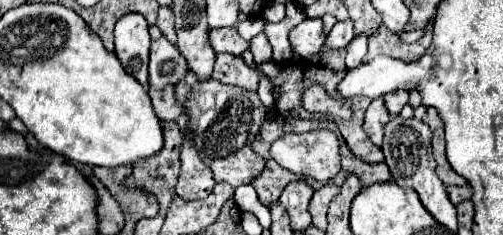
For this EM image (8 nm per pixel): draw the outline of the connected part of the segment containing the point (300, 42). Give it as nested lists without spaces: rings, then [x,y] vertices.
[[[305,18],[289,34],[291,48],[297,54],[301,54],[303,58],[317,54],[323,46],[323,40],[325,40],[325,32],[323,32],[323,20],[321,18]]]

